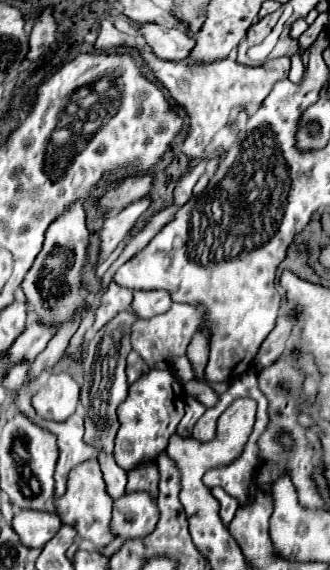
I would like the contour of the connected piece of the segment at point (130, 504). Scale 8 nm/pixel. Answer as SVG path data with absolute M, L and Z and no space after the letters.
M147 491L125 493L113 503L113 533L121 537L143 537L159 521L157 501Z

